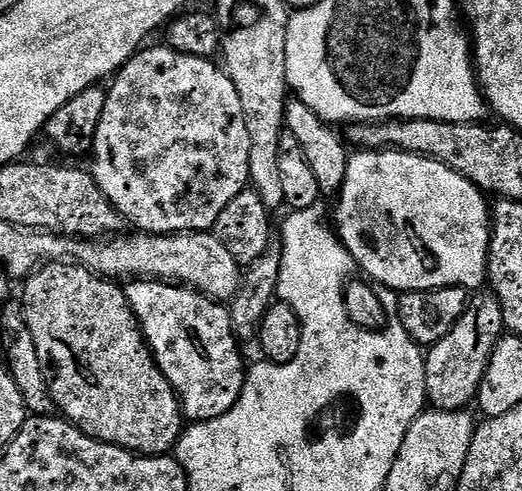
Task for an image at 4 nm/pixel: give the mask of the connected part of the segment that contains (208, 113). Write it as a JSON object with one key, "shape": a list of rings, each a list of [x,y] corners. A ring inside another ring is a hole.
{"shape":[[[166,45],[146,50],[128,60],[109,84],[104,117],[100,117],[94,138],[94,180],[123,220],[139,232],[213,232],[228,201],[247,190],[250,183],[250,138],[240,93],[225,70],[209,58],[186,55]]]}

